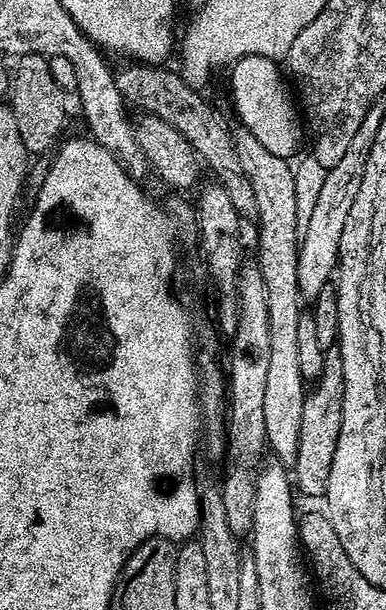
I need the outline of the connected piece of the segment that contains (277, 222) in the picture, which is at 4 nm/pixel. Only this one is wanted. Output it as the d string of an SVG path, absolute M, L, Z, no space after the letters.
M238 125L233 128L232 131L233 139L235 143L236 154L240 157L241 168L244 169L245 176L248 177L249 184L253 188L253 196L256 197L256 208L257 208L257 220L256 227L258 227L258 256L256 256L256 262L258 268L260 269L260 277L264 277L264 290L268 296L268 338L272 344L272 353L269 356L268 368L267 368L267 383L263 398L263 414L264 414L264 427L265 427L265 437L267 442L267 448L275 455L273 455L277 462L285 467L292 467L296 461L296 450L297 442L300 435L300 422L301 422L301 410L303 409L303 401L305 399L306 392L306 381L300 374L300 364L298 358L297 340L298 340L298 326L300 326L300 317L304 311L304 301L302 299L302 294L300 293L300 287L296 281L296 261L298 260L298 245L300 242L300 234L297 231L297 219L296 219L296 196L295 196L295 186L293 184L293 173L294 168L292 166L290 159L285 159L284 157L276 157L276 153L268 153L268 149L264 149L264 145L260 145L260 141L256 141L256 137L252 137L252 133L248 128Z

